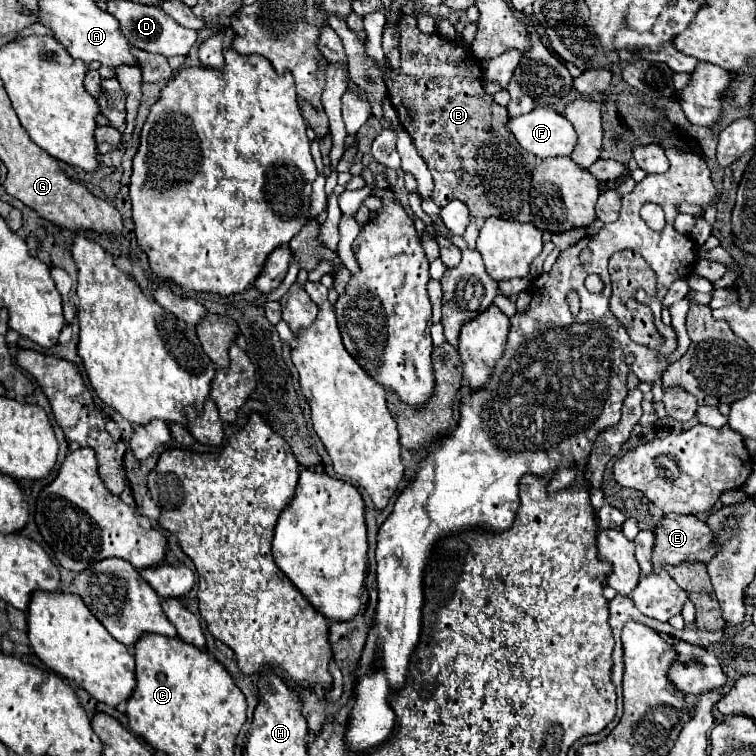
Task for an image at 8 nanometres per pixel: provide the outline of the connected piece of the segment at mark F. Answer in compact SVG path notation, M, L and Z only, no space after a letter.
M534 108L528 114L520 114L508 120L508 128L518 140L518 144L538 158L552 158L552 156L570 156L576 146L576 132L572 124L558 112L550 108Z

